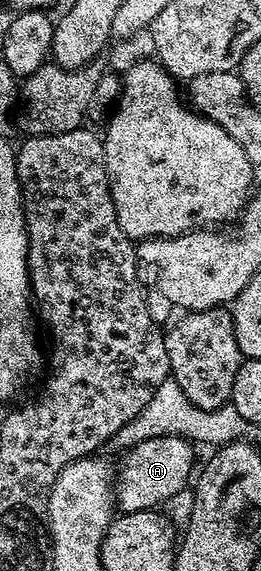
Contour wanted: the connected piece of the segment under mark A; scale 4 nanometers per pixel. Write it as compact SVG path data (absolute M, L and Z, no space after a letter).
M152 437L140 441L124 454L125 462L115 473L115 505L121 513L134 513L144 509L156 510L164 501L177 497L185 484L194 476L194 442L183 437Z

